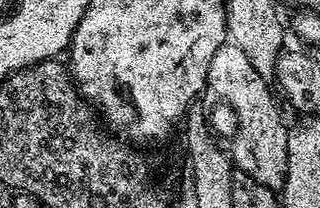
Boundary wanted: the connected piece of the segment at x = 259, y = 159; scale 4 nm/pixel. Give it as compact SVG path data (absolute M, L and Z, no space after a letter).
M233 43L222 45L220 51L212 55L206 89L214 92L220 100L227 101L238 120L238 134L228 146L229 156L236 168L252 175L256 183L264 183L264 187L278 191L286 181L288 125L282 122L282 113L266 85L269 85L267 78L258 74L256 67L248 63L248 55L244 55L244 51L240 51L240 47Z

